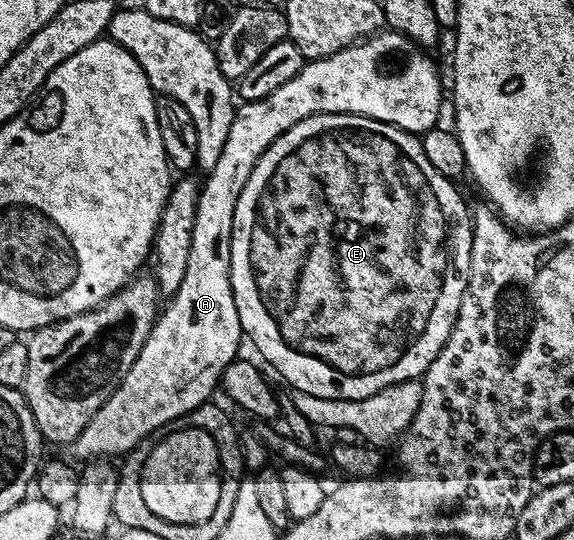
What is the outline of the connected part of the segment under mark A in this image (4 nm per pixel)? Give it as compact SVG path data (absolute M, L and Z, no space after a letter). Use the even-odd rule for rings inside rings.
M383 31L378 35L372 35L366 39L360 40L358 43L348 45L345 49L339 49L333 55L322 57L316 61L307 61L304 64L302 71L293 79L289 79L289 83L285 83L281 87L277 87L277 91L273 91L273 95L269 95L260 101L248 101L240 104L235 111L233 119L233 127L229 127L229 139L225 139L225 147L221 150L221 159L217 159L217 167L213 167L206 174L205 180L202 182L199 198L197 199L197 219L193 219L193 243L189 247L189 264L185 266L185 279L181 279L181 287L177 287L177 291L166 302L162 311L155 318L155 326L152 327L151 333L145 339L145 343L141 347L141 351L137 355L137 359L133 363L133 367L129 367L129 371L124 375L123 382L111 393L111 398L105 402L93 415L93 419L83 428L81 435L73 443L73 449L79 457L87 457L83 459L115 459L120 455L126 455L140 444L139 440L142 437L147 437L150 433L158 431L162 425L167 425L170 421L186 418L188 413L193 412L198 405L204 404L208 400L207 397L214 391L215 385L220 384L225 367L229 367L229 363L236 360L240 356L239 340L244 340L245 334L241 327L241 319L237 315L237 307L235 306L235 296L233 295L233 287L231 286L231 236L233 235L233 211L237 211L237 199L241 195L241 191L245 187L245 183L249 179L249 175L253 171L253 167L261 159L264 151L270 147L285 131L289 131L289 127L293 127L297 123L301 123L310 117L316 117L322 113L352 113L353 115L361 115L362 117L372 117L381 123L389 123L396 125L398 129L403 129L407 133L422 135L428 133L429 130L436 128L440 124L439 108L443 105L443 85L439 82L439 73L435 70L435 65L431 62L431 57L426 48L420 47L407 38L404 33L396 33L394 31Z

